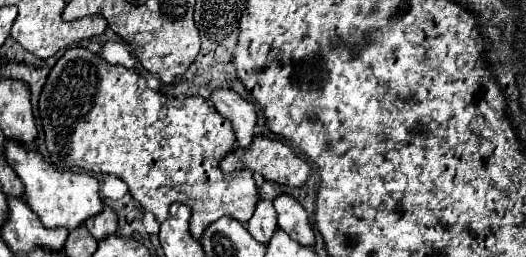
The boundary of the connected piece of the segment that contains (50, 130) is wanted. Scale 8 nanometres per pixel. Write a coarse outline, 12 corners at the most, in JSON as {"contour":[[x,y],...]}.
{"contour":[[71,47],[39,99],[59,169],[123,179],[193,237],[247,223],[251,171],[203,97]]}

